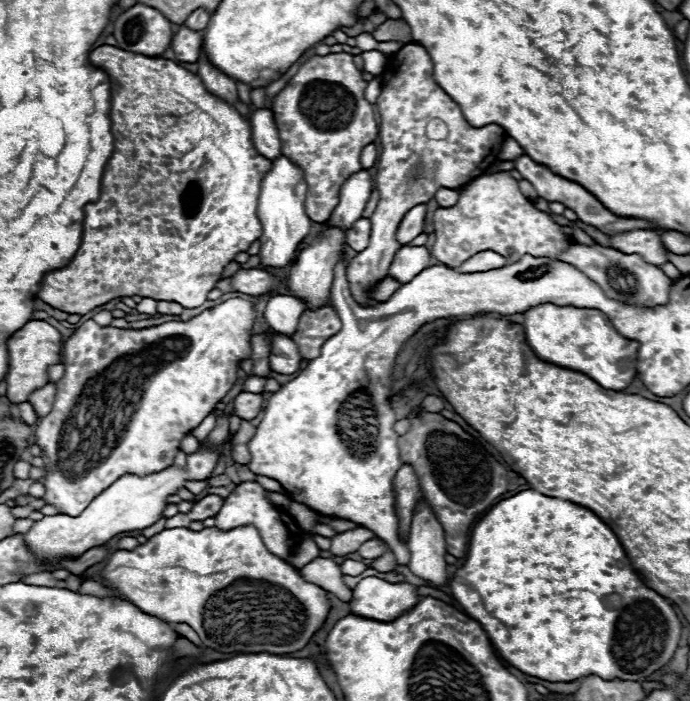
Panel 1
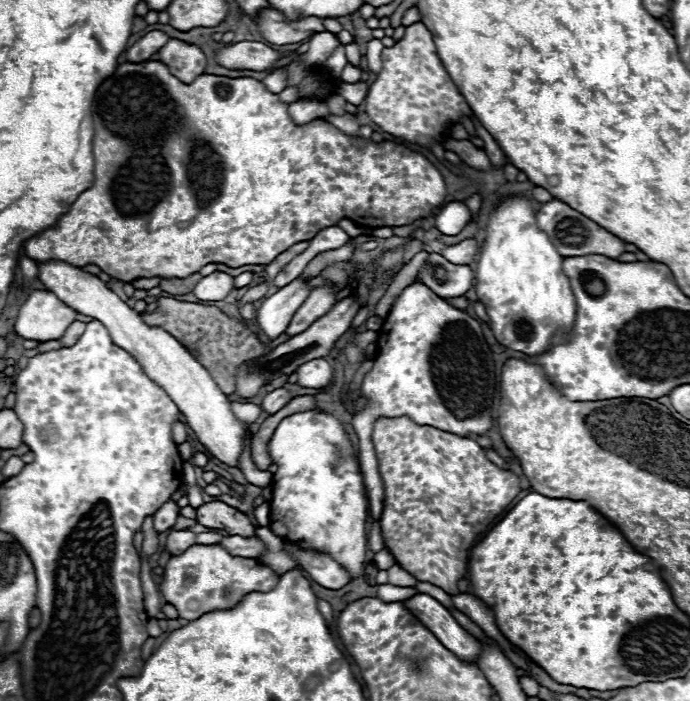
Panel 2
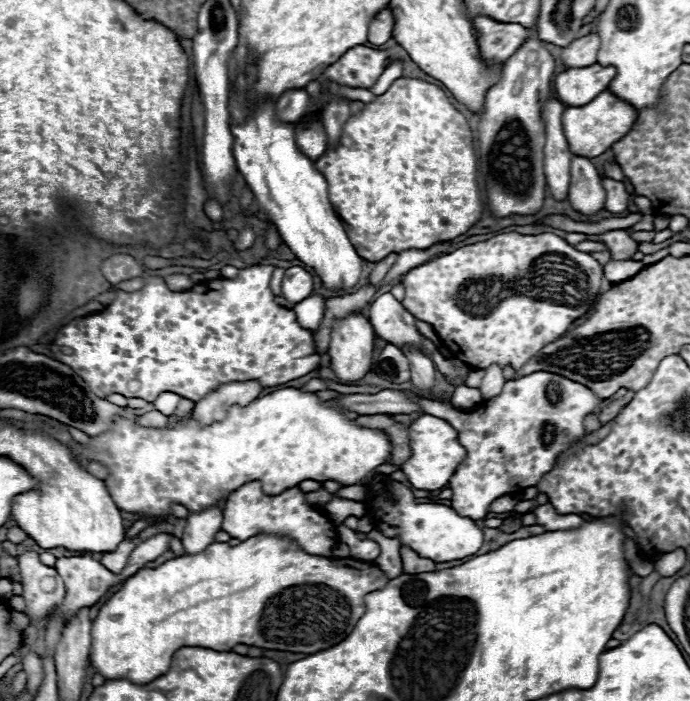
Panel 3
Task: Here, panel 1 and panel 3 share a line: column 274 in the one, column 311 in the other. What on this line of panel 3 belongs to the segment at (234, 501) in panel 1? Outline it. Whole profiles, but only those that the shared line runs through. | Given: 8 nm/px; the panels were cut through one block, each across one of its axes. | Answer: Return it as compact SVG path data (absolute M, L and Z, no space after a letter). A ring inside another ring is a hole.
M248 482L226 498L222 512L222 530L236 540L252 538L262 532L278 532L280 536L296 542L298 548L318 556L332 556L332 548L338 542L336 526L328 520L324 512L304 502L304 492L300 488L290 488L280 496L266 496L258 482Z

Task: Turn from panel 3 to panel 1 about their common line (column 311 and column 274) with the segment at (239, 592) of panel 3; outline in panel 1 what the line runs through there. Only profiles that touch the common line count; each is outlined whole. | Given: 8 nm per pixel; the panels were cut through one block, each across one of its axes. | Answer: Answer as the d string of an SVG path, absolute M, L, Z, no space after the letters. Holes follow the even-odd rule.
M252 524L226 532L214 526L200 532L190 528L162 530L134 550L116 550L102 570L102 580L142 612L162 618L164 622L188 624L206 648L218 652L296 652L310 642L312 634L324 624L330 610L326 590L306 582L298 568L268 552L260 532Z

